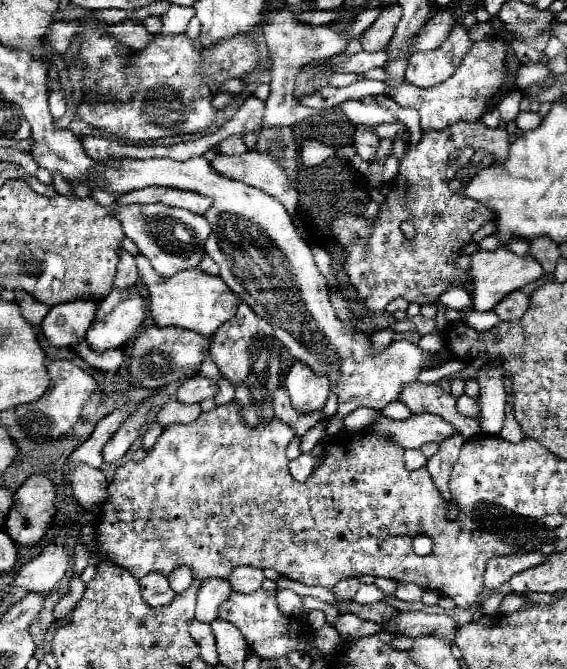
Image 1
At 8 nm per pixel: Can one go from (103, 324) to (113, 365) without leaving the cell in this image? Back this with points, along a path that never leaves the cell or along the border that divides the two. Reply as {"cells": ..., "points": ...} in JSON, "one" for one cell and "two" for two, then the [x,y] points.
{"cells":"two","points":[[85,339],[89,343],[90,349],[99,352],[104,352],[115,348],[122,348]]}

